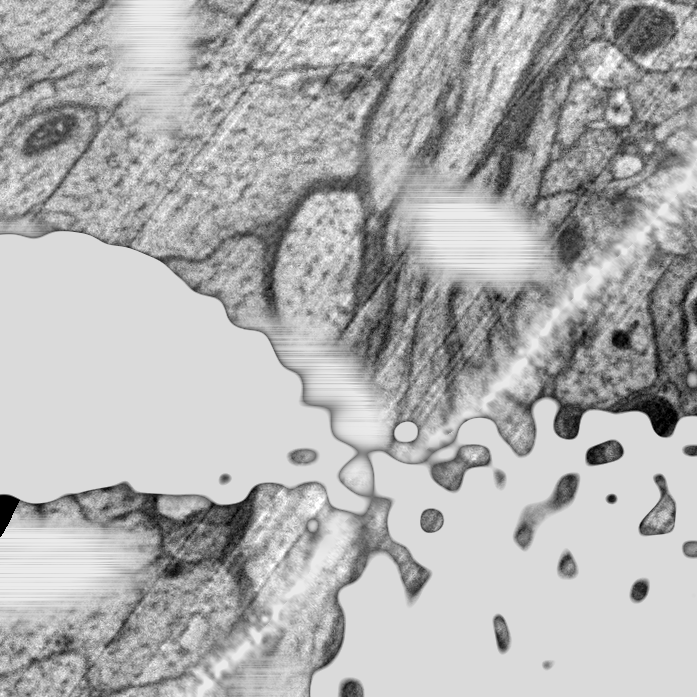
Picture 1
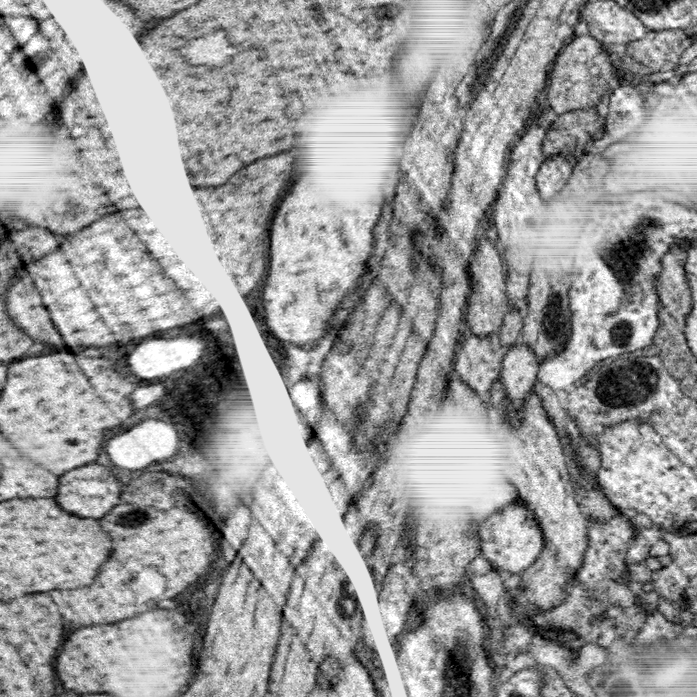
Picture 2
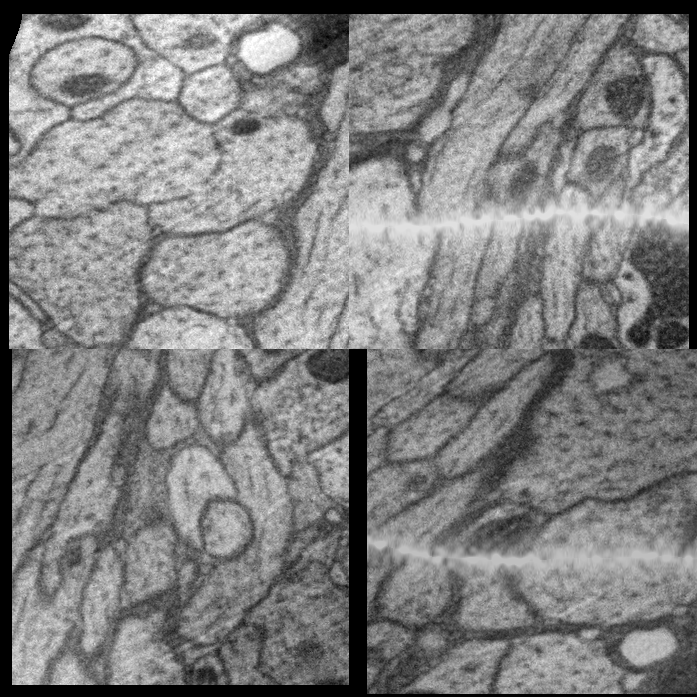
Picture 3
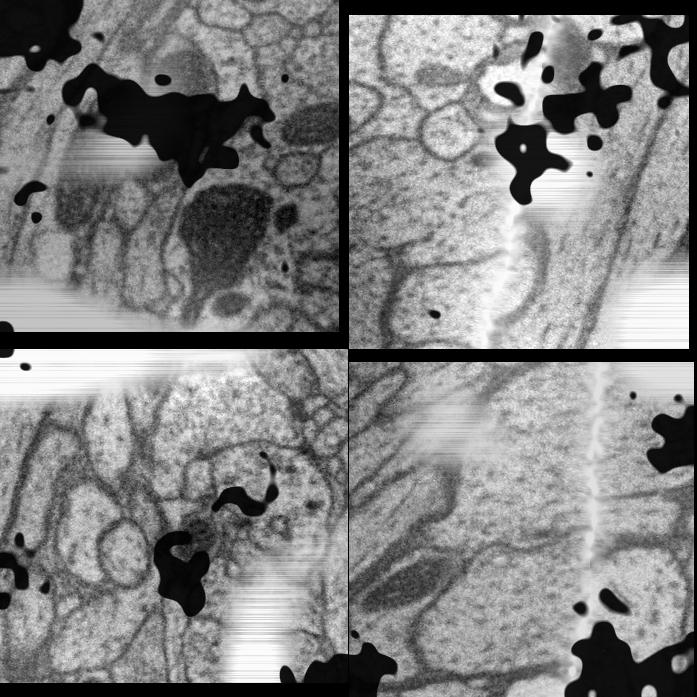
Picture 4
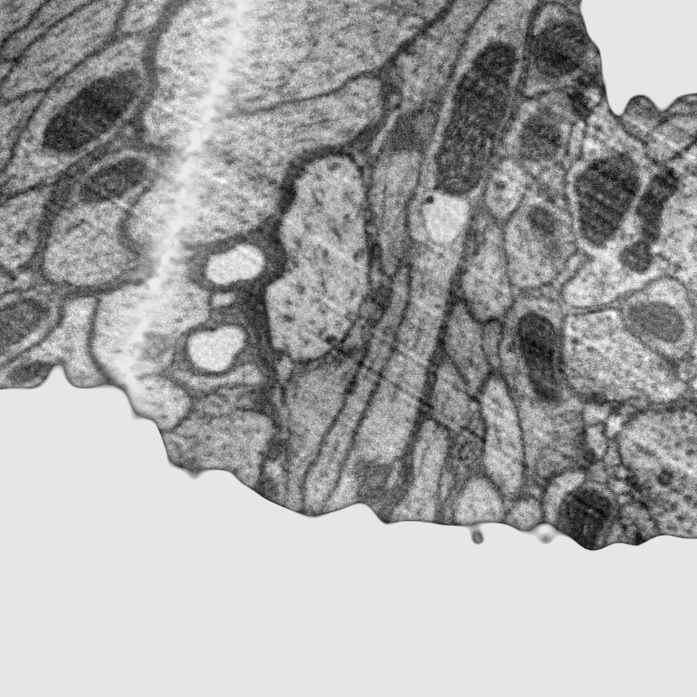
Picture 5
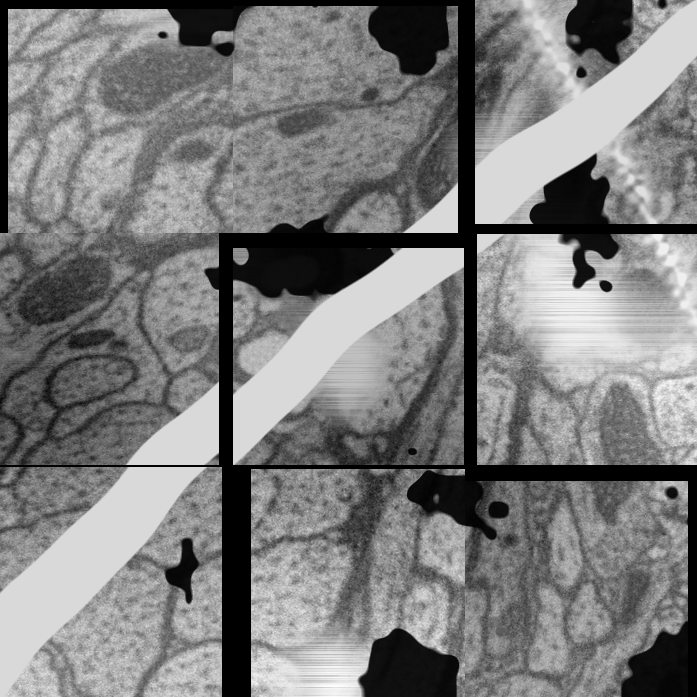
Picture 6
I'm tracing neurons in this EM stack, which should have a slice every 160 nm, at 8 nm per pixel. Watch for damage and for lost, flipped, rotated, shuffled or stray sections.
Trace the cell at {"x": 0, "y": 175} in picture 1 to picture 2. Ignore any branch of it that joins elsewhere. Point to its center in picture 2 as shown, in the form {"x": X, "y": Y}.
{"x": 21, "y": 93}

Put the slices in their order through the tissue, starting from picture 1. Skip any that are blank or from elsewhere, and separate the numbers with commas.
1, 2, 3, 4, 5, 6

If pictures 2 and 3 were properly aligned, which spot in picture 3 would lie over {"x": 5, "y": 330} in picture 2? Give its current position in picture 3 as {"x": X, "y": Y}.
{"x": 484, "y": 609}

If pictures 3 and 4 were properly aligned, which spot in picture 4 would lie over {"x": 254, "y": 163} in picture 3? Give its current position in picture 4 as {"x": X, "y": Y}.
{"x": 481, "y": 202}

